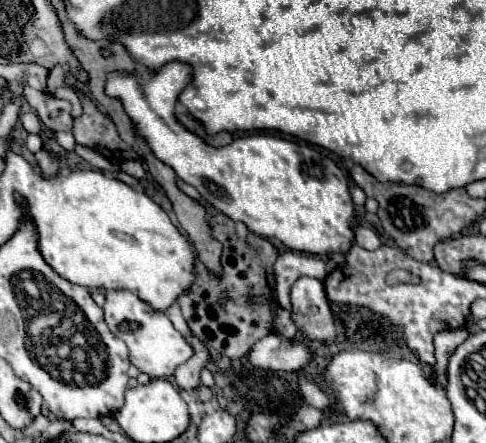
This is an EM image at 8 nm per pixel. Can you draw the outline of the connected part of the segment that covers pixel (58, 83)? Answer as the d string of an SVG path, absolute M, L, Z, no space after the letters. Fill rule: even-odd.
M56 65L54 69L50 69L50 75L48 75L48 83L46 83L46 93L48 95L54 95L54 89L56 87L64 87L64 77L66 77L66 71L62 65Z

